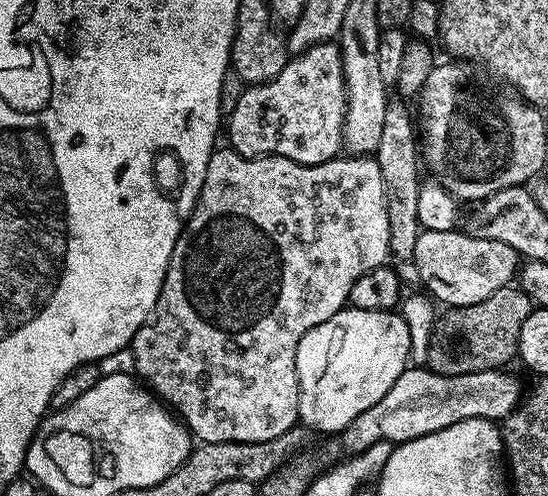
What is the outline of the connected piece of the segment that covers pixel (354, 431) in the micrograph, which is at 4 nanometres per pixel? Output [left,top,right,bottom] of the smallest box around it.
[342,365,525,456]

